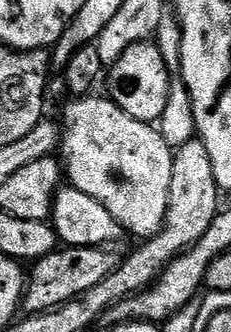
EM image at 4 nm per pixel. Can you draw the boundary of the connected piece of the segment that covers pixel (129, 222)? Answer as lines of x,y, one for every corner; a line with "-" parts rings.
91,94
81,98
71,99
70,105
63,110
63,120
60,120
60,164
64,169
64,176
67,181
76,190
80,190
84,194
88,194
88,198
96,198
96,202
100,202
100,206
104,206
108,210
108,214
112,214
112,218
116,218
116,222
120,222
120,226
127,233
130,232
137,238
149,238
157,234
161,230
162,225
166,223
166,207
168,206
168,185
172,183
172,162
174,161
175,149
170,147
168,142
164,142
161,131
154,124
145,124
136,118
132,118
128,114
124,114
124,110
120,110
120,106
116,106
105,95

